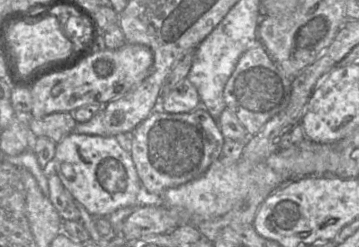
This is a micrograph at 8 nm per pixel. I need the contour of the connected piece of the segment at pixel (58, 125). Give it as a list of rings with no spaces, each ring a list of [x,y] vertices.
[[[55,112],[42,118],[27,118],[30,134],[34,137],[47,137],[55,143],[74,131],[77,124],[72,112]]]

